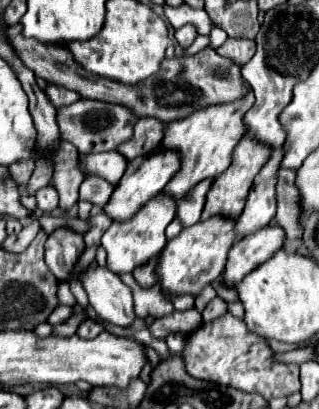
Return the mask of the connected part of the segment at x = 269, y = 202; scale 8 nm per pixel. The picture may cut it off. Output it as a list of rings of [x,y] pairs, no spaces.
[[[283,146],[273,148],[271,158],[265,162],[265,166],[259,170],[255,176],[255,184],[249,192],[245,210],[237,218],[237,234],[243,238],[245,234],[251,234],[259,228],[265,228],[273,218],[275,218],[275,208],[277,208],[277,198],[275,198],[275,174],[281,166],[283,160]]]

